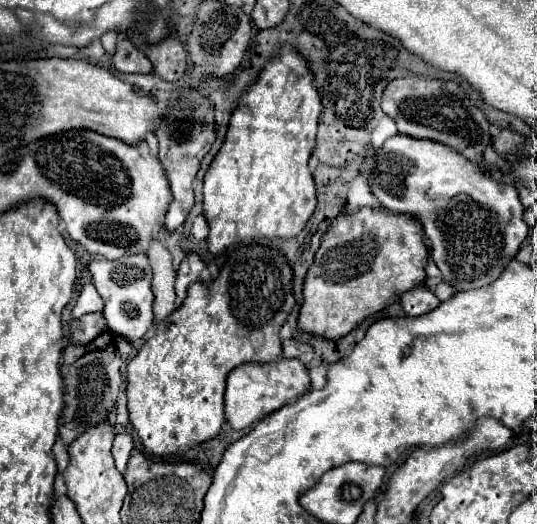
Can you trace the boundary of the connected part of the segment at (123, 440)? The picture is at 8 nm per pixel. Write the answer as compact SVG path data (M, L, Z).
M129 432L115 434L113 456L115 456L115 464L117 464L117 468L121 470L121 474L123 474L125 468L127 468L127 460L129 460L129 454L131 454L133 448L135 448L135 444L133 444L133 438L131 438Z

